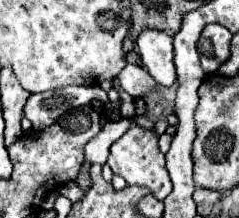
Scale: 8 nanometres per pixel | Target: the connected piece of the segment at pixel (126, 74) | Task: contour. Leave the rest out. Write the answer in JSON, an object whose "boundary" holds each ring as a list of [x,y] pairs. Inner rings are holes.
{"boundary":[[[127,63],[125,69],[119,73],[119,83],[123,91],[127,91],[131,97],[145,97],[147,93],[159,89],[159,85],[147,73],[147,69],[133,63]]]}

